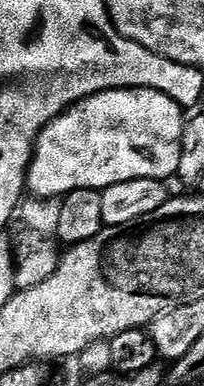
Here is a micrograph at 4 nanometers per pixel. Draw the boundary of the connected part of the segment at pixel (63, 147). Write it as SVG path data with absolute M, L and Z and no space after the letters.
M117 87L92 95L44 126L36 139L36 150L32 152L32 163L28 167L27 190L37 199L60 199L74 189L102 192L122 181L171 180L178 169L185 122L185 108L179 107L166 93L158 93L154 89Z

